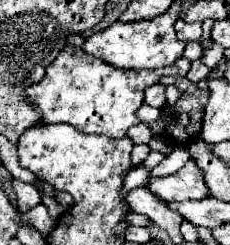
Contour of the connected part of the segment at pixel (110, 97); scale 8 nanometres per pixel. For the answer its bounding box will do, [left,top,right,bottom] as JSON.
[27,33,189,137]

